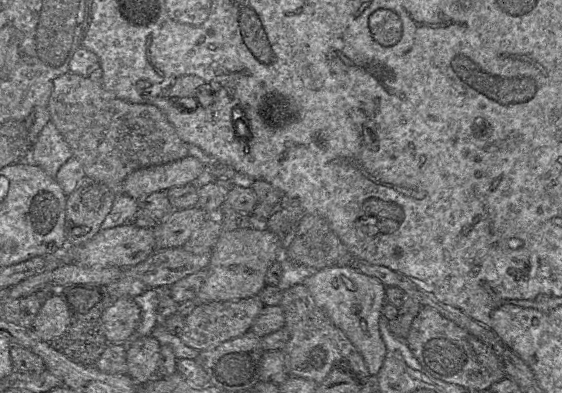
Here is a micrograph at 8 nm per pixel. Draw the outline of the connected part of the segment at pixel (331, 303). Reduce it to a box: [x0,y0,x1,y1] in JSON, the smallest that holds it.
[303,266,386,376]

